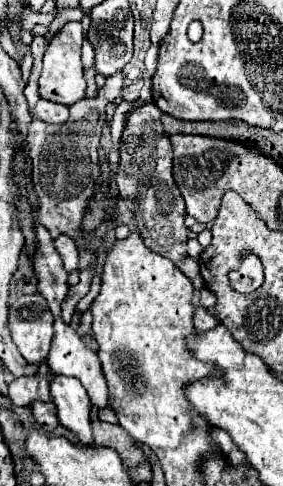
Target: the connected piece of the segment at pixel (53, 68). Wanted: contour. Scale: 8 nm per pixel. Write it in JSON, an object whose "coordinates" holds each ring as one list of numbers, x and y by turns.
{"coordinates":[[66,23,50,41,44,53,44,65,38,81,38,95,46,101,74,105,76,101,86,97,86,81,82,77,82,61,80,61,80,47,82,47,82,25,80,23]]}

